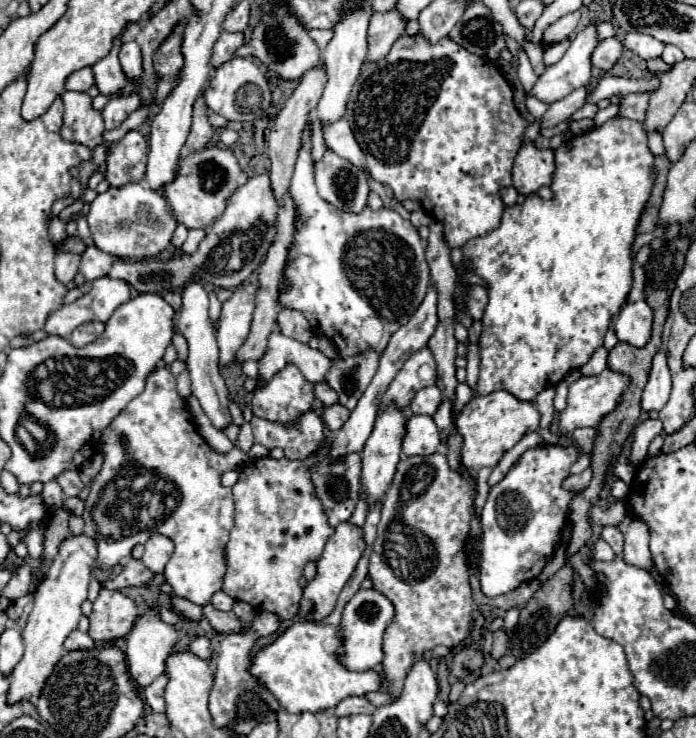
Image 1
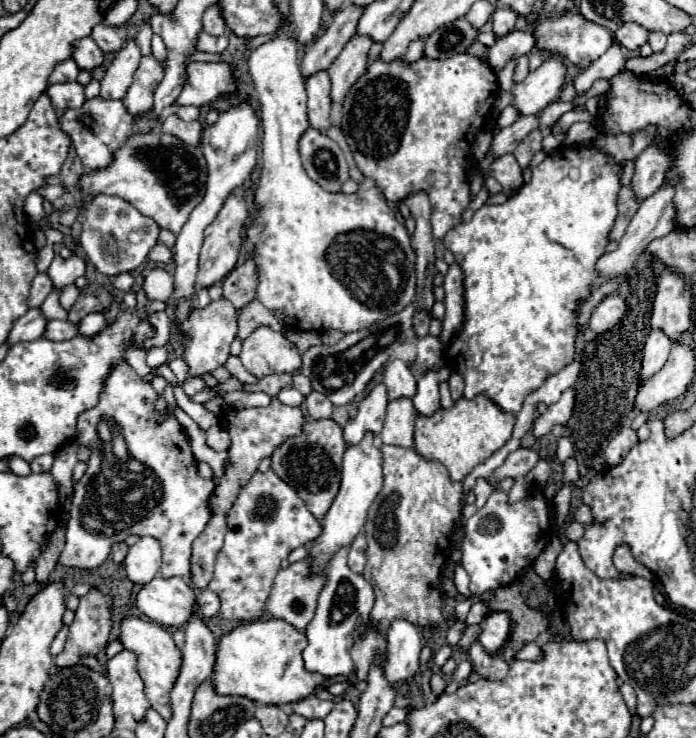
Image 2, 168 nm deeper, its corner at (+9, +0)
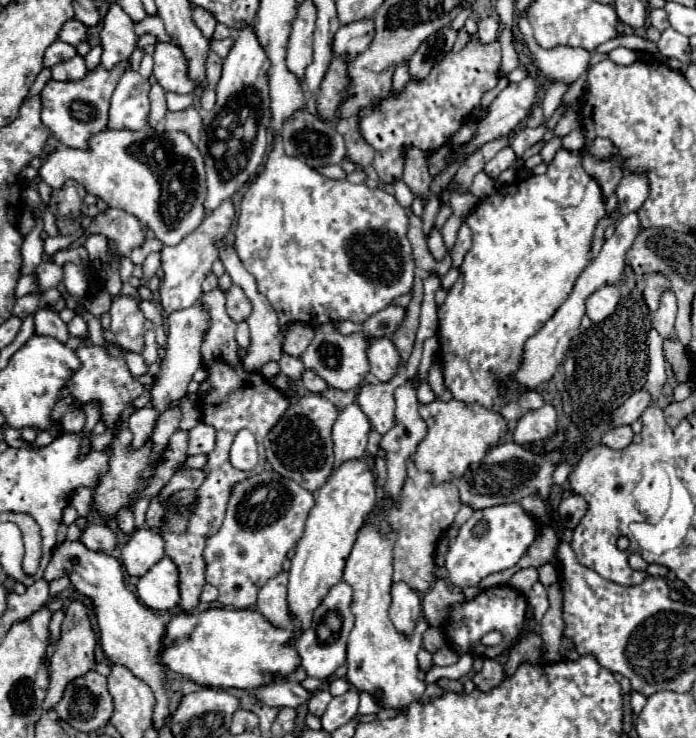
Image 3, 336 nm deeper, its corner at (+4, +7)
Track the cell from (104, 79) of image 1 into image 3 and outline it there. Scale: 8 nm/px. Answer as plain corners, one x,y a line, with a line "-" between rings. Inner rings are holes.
77,19
65,21
63,29
59,31
59,39
65,41
65,43
69,43
69,45
77,45
77,43
81,43
85,37
87,37
87,27
85,27
81,21
77,21

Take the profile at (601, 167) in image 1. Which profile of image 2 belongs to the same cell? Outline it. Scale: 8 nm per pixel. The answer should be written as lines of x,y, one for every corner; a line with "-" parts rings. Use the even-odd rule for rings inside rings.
562,144
532,170
530,184
524,184
502,204
484,204
474,212
470,222
458,224
446,234
444,248
448,248
460,264
466,286
464,326
458,338
448,346
452,368
460,372
466,382
464,398
472,400
476,394
486,394
504,412
518,414
526,394
574,360
580,308
590,298
594,264
598,256
606,252
606,236
618,214
622,176
618,176
610,164
614,164
614,160
610,160
602,148
594,148
594,144

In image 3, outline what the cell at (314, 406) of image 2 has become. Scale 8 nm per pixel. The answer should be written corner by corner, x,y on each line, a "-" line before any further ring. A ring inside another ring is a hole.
305,369
301,381
303,381
303,385
305,385
309,391
313,391
313,393
323,393
323,391
327,389
327,383
325,383
313,369

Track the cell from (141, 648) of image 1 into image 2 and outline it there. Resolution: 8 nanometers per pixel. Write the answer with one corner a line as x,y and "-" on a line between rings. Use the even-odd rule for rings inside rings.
130,650
118,652
114,658
108,660
106,676
114,686
112,700
114,700
114,716
120,720
124,714
132,714
136,720
142,720
148,710
148,700
144,694
142,678
138,676
138,656

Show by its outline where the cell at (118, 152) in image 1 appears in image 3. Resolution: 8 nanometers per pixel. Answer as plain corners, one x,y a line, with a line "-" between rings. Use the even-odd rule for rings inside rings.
119,61
115,69
103,69
103,65
97,65
95,69
87,71
87,75
79,81
55,81
49,79
43,87
41,95
41,121
47,125
53,137
57,137
63,145
85,149
91,135
105,131
107,127
107,113
109,113
109,101
115,91
115,85
119,83
121,75
129,67
127,61

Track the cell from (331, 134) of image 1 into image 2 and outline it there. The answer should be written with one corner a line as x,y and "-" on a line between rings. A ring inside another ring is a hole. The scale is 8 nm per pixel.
318,72
316,76
306,80
306,92
308,92
308,120
312,128
318,128
318,132
326,132
334,126
330,118
332,100
330,100
330,78
328,72

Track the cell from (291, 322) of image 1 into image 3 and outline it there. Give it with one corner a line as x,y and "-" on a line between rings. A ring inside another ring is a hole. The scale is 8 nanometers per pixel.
231,285
231,289
225,291
225,297
227,297
227,305
225,307
227,307
227,313
229,313
229,317
233,321
239,323
239,321
243,321
243,319
249,317
251,303
247,301
243,289
239,289
237,285

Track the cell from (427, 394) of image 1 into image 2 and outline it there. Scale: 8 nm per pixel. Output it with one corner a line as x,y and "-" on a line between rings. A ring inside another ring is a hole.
402,360
386,362
386,366
380,374
380,382
386,384
390,400
402,400
402,396
406,396
406,398
416,396
416,378
412,376
406,362
402,362

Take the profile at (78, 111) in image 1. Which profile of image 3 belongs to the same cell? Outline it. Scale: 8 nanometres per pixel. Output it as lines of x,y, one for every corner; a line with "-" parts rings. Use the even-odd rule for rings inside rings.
75,55
71,61
61,61
59,65
53,65
51,73
57,81
79,81
85,77
87,65
81,55

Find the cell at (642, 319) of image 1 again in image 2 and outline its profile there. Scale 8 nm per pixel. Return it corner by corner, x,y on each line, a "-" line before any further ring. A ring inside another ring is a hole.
610,294
606,296
592,312
590,316
590,328
596,334
608,332
610,328
614,328
614,324
618,324
618,320
622,320
626,312
626,302
618,296
618,294

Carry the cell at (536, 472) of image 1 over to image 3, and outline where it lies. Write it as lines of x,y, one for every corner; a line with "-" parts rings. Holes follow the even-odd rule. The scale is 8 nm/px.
519,503
475,511
471,519
459,529
459,535
449,545
449,551
445,555
445,571
449,583
461,589
475,587
483,577
513,567
535,541
537,533
537,521
529,513
525,513

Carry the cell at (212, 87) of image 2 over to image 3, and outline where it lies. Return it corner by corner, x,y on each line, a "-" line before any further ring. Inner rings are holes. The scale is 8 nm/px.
157,41
153,61
155,61
153,75
165,91
173,91
173,93
181,93
181,95
193,93
195,83
187,79
185,59
177,45

